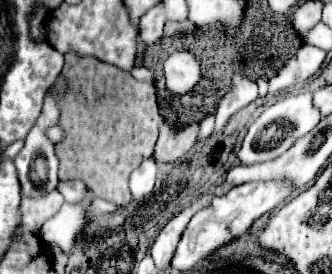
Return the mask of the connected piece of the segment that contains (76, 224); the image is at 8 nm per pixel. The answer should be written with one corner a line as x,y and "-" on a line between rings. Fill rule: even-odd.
65,203
57,215
47,219
41,227
41,239
45,243
57,243
63,251
69,251
75,243
75,235
87,223
87,203
69,205

